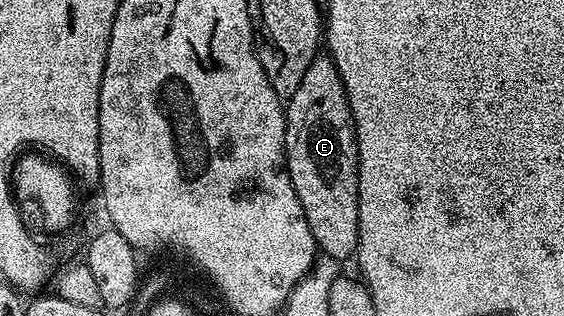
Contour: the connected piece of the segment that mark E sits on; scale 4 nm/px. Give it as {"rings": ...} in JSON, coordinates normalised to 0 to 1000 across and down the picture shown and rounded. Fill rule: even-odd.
{"rings":[[[564,171],[551,196],[551,209],[544,209],[544,234],[537,234],[530,285],[523,285],[523,297],[504,332],[504,345],[505,522],[523,589],[523,614],[530,614],[544,715],[551,715],[551,741],[574,807],[585,810],[589,823],[610,829],[617,810],[621,820],[631,801],[637,753],[633,415],[626,396],[626,364],[615,323],[608,247],[582,171]]]}

